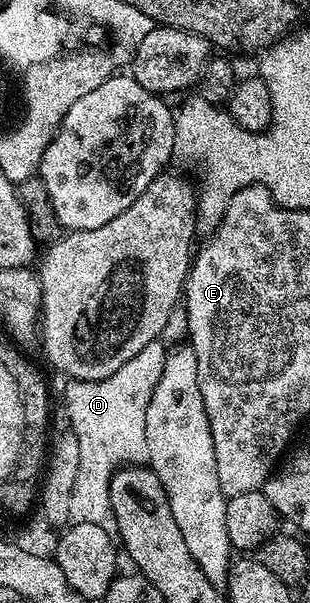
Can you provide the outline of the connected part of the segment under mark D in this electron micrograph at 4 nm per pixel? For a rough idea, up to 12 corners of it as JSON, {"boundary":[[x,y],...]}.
{"boundary":[[167,351],[67,383],[80,442],[70,524],[117,533],[110,483],[148,461],[144,422]]}

